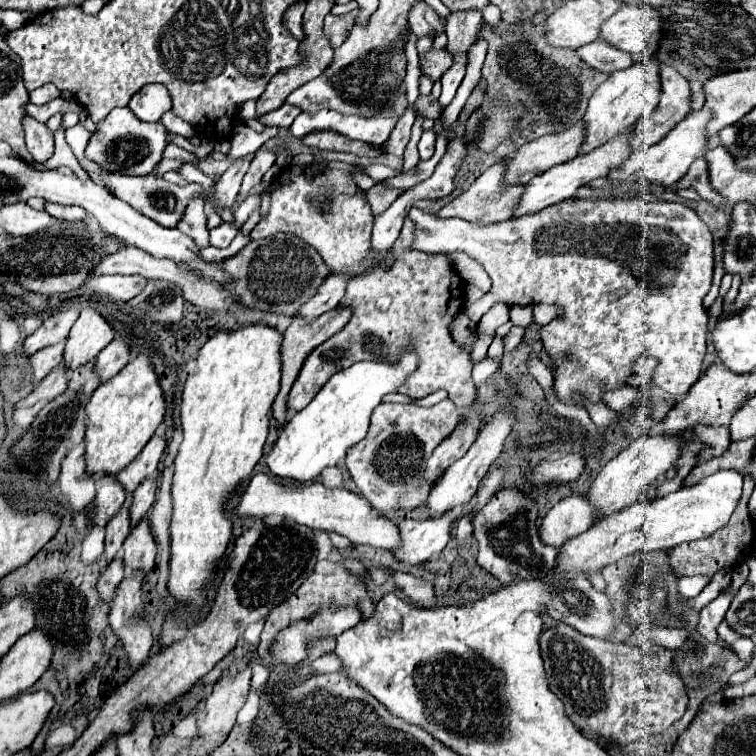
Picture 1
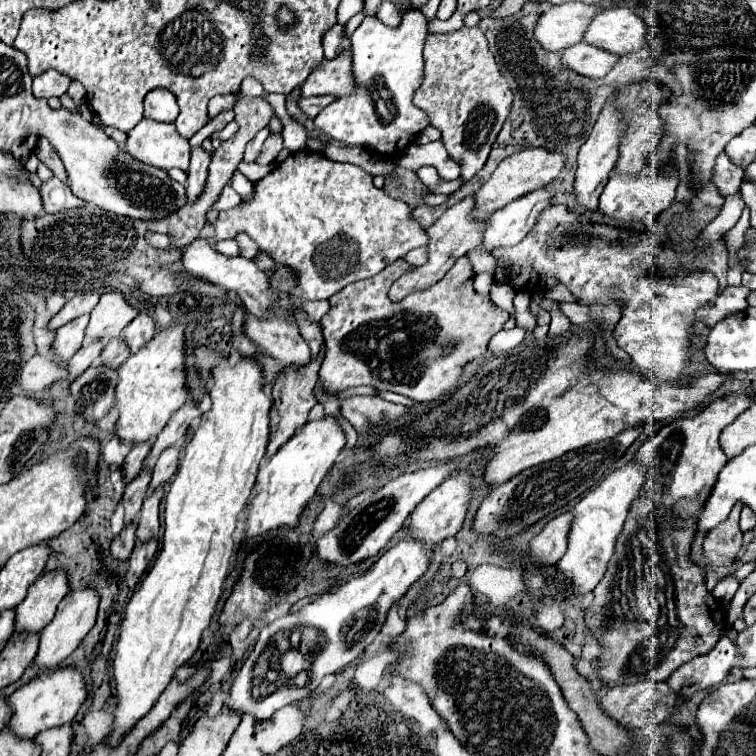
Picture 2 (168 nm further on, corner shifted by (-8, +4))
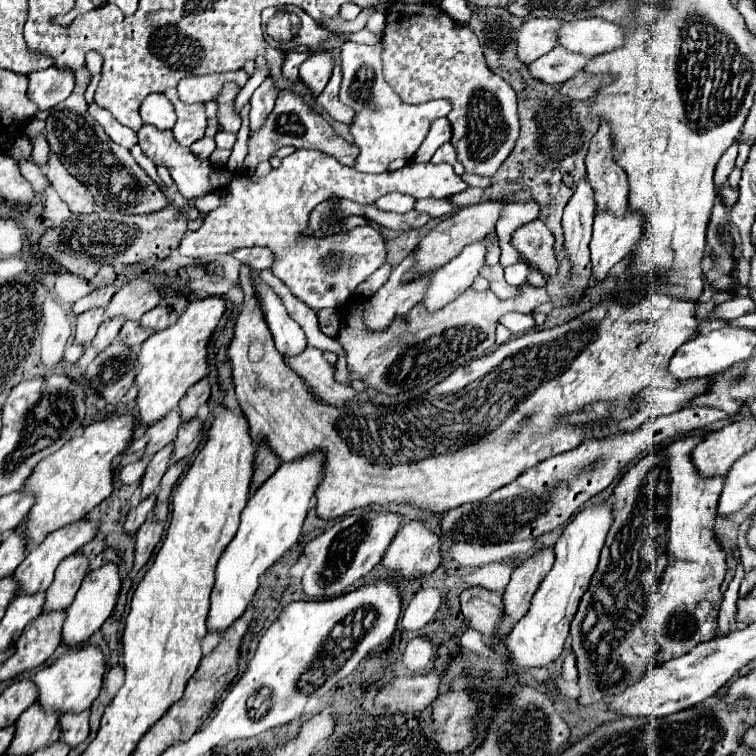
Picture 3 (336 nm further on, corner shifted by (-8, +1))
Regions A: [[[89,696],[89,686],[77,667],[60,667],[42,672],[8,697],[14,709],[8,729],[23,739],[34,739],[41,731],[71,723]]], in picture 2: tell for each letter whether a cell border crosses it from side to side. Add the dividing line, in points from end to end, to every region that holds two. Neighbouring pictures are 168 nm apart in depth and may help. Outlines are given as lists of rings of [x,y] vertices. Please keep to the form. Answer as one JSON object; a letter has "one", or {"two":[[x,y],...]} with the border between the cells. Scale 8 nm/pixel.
{"A":"one"}

